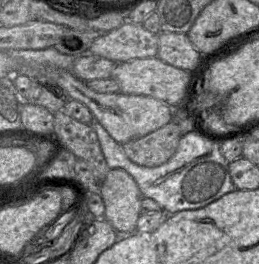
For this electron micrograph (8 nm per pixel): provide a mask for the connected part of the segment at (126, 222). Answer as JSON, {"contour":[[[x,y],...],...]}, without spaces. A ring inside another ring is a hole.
{"contour":[[[111,169],[97,190],[105,204],[104,219],[118,232],[119,237],[136,232],[143,196],[133,177],[123,169]]]}

